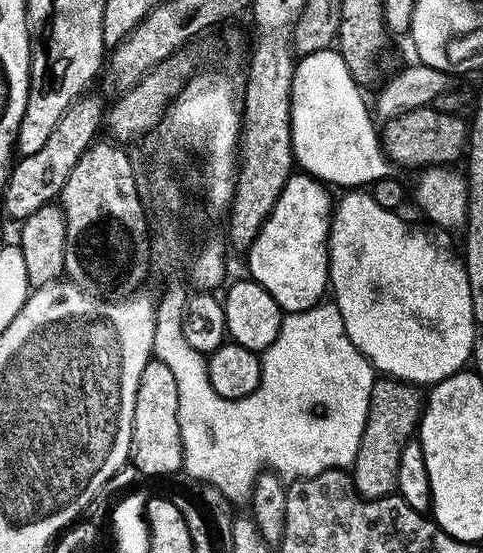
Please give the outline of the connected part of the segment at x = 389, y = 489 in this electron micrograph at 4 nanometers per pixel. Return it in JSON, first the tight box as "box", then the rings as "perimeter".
{"box":[353,378,424,500],"perimeter":[[[390,378],[376,379],[365,434],[361,438],[361,450],[357,450],[353,469],[355,490],[364,500],[380,500],[398,493],[397,474],[401,470],[401,454],[405,452],[405,446],[416,439],[423,422],[424,407],[424,393],[413,384]]]}

